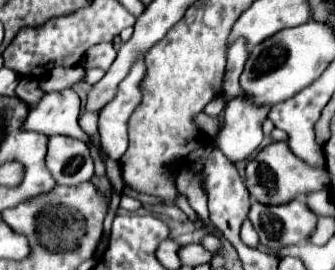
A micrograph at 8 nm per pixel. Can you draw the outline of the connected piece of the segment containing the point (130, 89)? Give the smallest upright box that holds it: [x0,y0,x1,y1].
[100,59,146,161]

